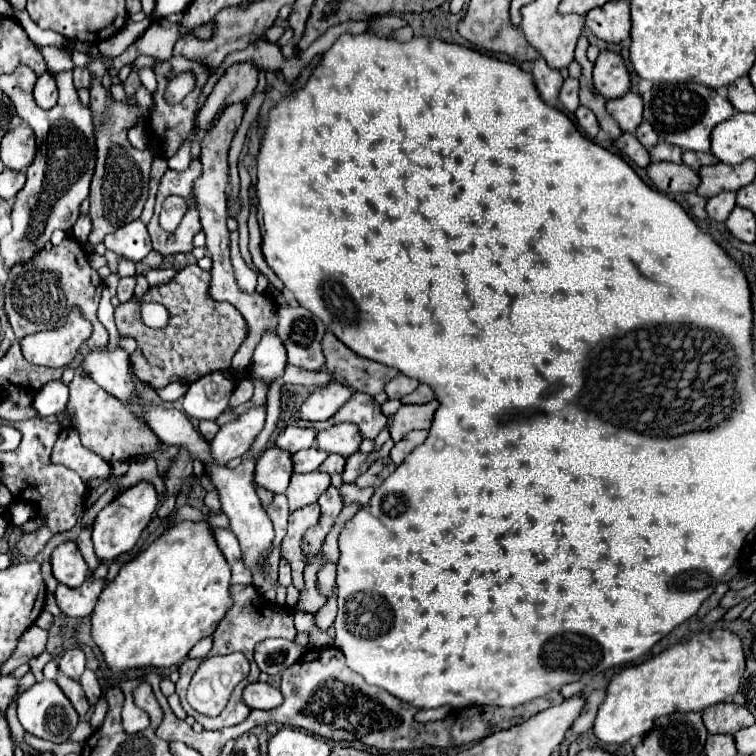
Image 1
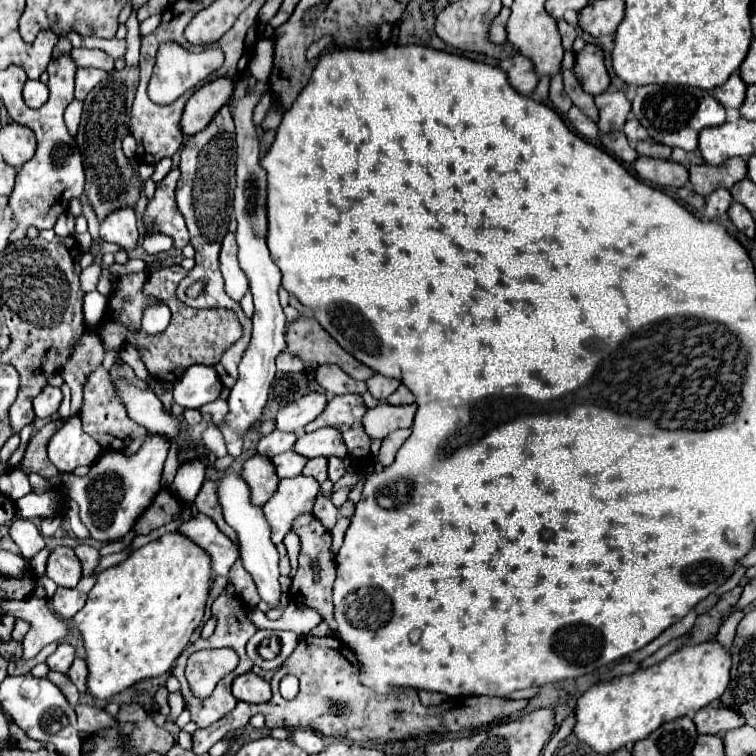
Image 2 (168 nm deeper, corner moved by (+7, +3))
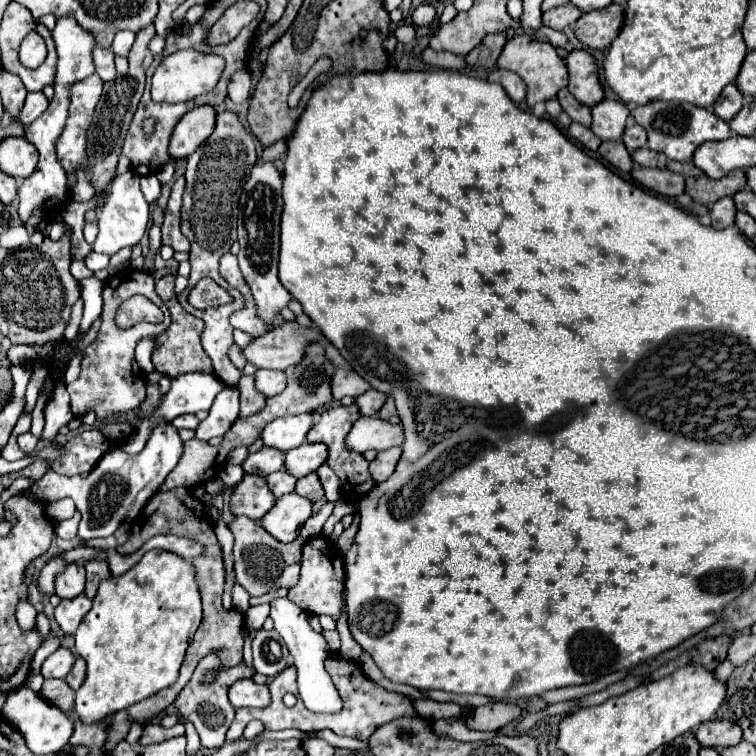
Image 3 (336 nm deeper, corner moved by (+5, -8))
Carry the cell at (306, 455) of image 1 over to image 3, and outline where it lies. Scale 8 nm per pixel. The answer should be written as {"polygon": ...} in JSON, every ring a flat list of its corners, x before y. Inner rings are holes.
{"polygon":[[278,470,278,472,270,474,270,476,266,478,266,482,268,482,270,492,272,492,276,498,280,498,280,496,284,496,284,494,288,494,288,492,294,492,294,486,296,486,296,478,294,478,292,474,284,472,284,470]]}

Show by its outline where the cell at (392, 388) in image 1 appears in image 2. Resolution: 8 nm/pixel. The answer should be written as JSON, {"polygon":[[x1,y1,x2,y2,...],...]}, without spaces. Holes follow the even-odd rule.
{"polygon":[[376,375,376,377,370,377,370,381,366,381,366,385,368,385,368,391,376,399,382,399,384,401,388,395,392,395,400,387,400,381,398,379,392,379,392,377]]}

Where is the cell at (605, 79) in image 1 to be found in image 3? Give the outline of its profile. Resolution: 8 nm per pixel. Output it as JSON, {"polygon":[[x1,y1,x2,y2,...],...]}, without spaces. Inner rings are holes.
{"polygon":[[572,50,566,56,566,68,570,76,568,90,572,96,586,106,596,106,604,98,602,84,598,80,598,68,596,60,586,50]]}

